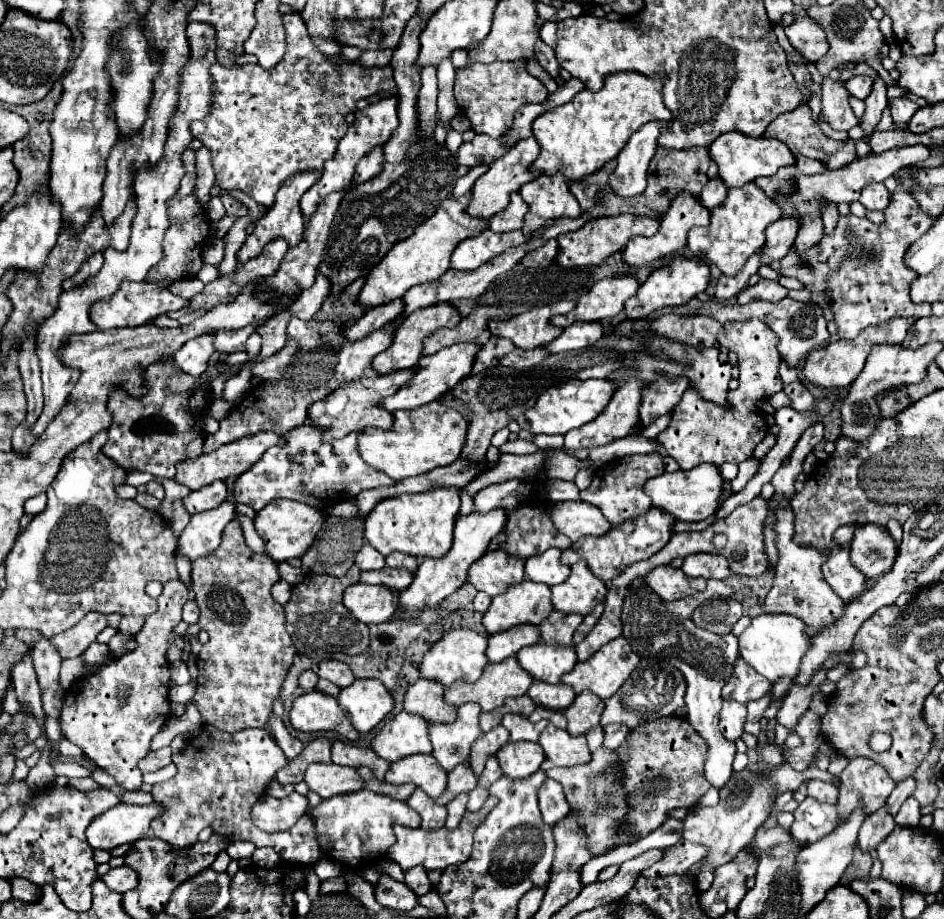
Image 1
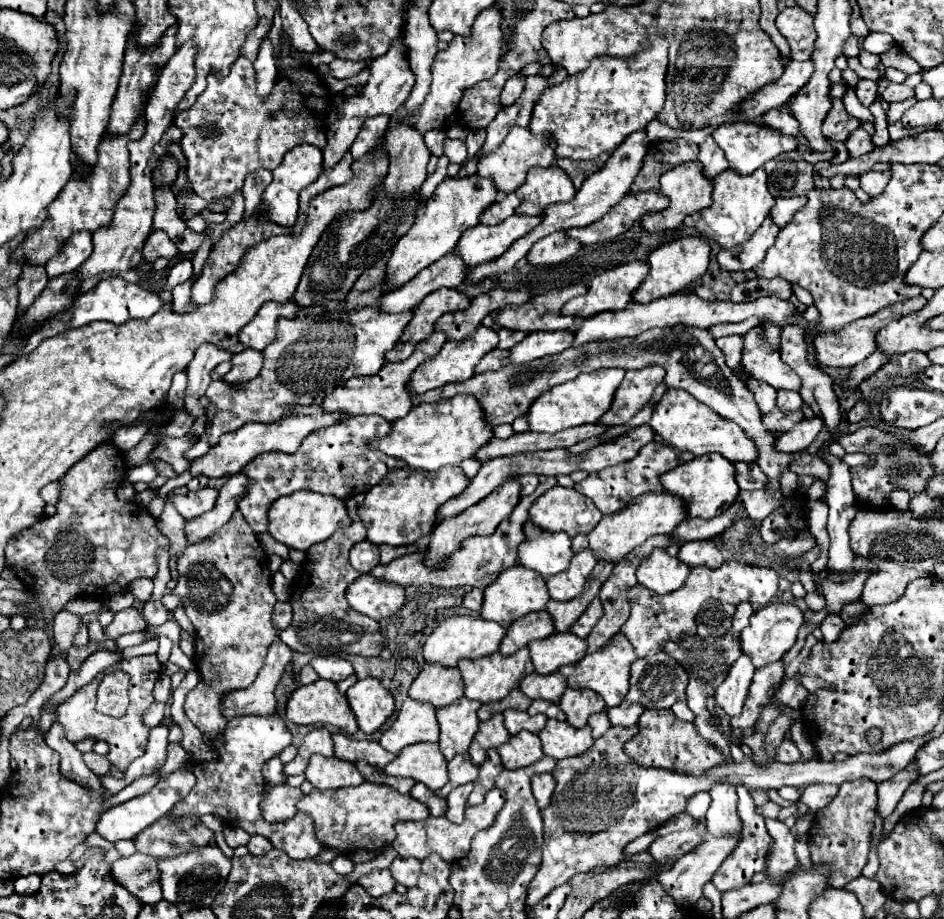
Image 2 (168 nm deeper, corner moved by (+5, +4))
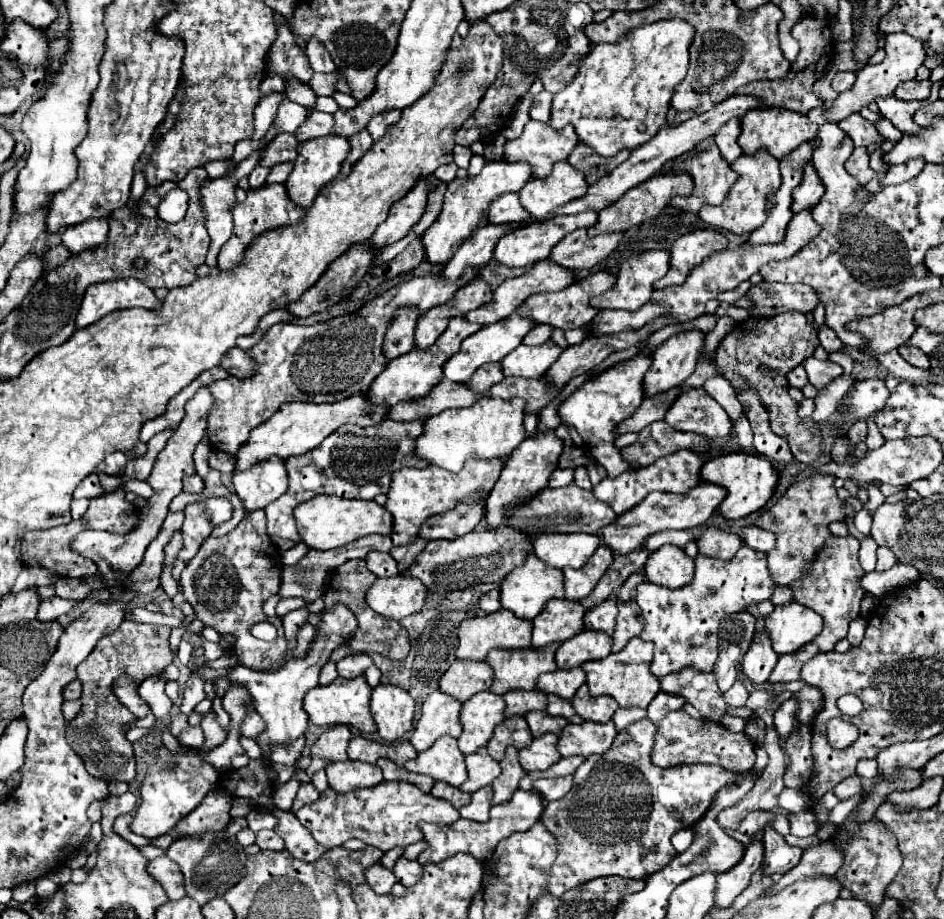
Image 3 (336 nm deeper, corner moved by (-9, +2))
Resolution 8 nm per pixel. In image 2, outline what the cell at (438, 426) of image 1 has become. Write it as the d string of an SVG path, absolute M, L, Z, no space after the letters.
M458 395L452 401L436 401L414 407L408 417L392 423L392 433L388 437L372 441L370 449L380 449L382 453L402 459L412 467L436 471L444 465L458 465L460 461L474 457L476 451L492 439L492 425L488 423L478 399L472 395Z

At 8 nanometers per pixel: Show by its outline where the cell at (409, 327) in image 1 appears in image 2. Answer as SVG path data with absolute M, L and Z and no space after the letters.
M438 289L436 293L430 293L428 297L424 297L424 301L414 309L414 317L410 321L410 325L404 329L402 339L398 341L398 345L386 353L386 361L404 361L412 355L416 343L424 341L434 329L436 321L450 311L460 311L460 309L468 309L470 299L456 291L456 289Z

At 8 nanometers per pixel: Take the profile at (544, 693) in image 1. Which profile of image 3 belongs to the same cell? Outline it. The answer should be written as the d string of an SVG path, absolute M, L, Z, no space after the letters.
M576 667L576 669L556 669L552 673L542 673L538 677L538 689L570 701L584 681L586 681L586 675L580 667Z

